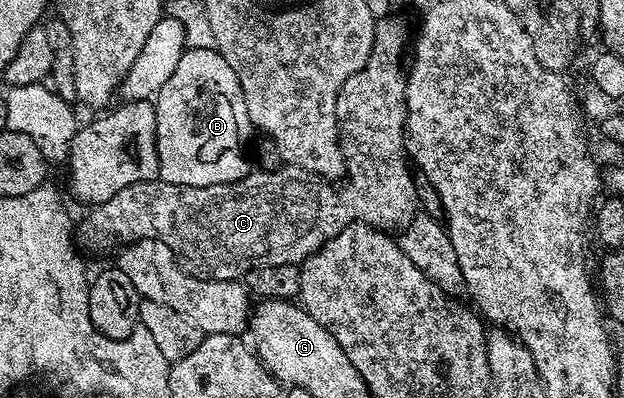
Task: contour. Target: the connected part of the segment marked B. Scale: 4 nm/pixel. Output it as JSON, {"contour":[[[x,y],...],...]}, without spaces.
{"contour":[[[187,47],[176,70],[156,95],[154,113],[158,175],[164,182],[180,186],[216,186],[236,182],[251,172],[251,153],[242,149],[252,133],[248,106],[244,106],[244,90],[236,78],[236,70],[232,70],[232,66],[228,66],[226,59],[213,47]]]}

